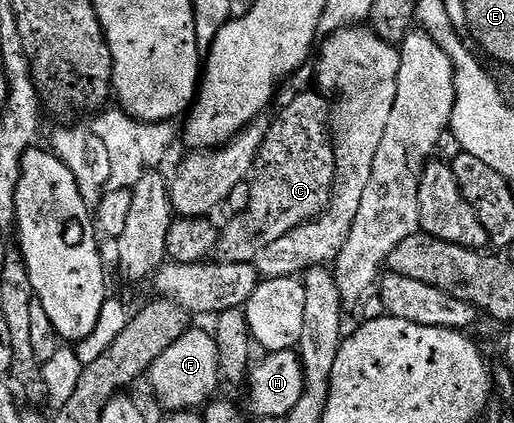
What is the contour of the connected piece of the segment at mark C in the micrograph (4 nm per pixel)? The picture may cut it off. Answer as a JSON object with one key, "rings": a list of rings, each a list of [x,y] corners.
{"rings":[[[314,92],[315,94],[299,94],[283,111],[279,114],[279,119],[276,122],[272,121],[267,127],[267,135],[261,144],[259,154],[255,158],[255,168],[250,175],[249,181],[251,184],[251,195],[249,196],[249,208],[245,208],[245,212],[234,215],[230,220],[231,223],[226,227],[222,227],[219,235],[218,257],[225,262],[250,262],[254,263],[256,256],[261,252],[265,252],[265,248],[269,248],[269,244],[273,244],[277,240],[281,240],[281,236],[285,236],[289,232],[293,232],[299,226],[304,226],[306,222],[312,221],[319,217],[326,210],[331,202],[331,189],[335,186],[335,149],[331,147],[331,131],[329,123],[331,121],[332,103],[328,101],[322,93]]]}

